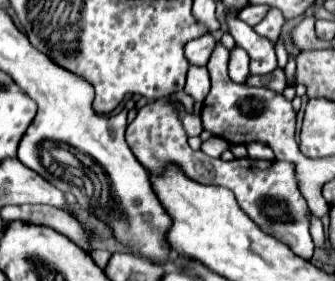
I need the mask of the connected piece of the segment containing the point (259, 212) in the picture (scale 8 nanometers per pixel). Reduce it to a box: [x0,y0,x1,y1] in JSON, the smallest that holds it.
[126,98,314,260]

